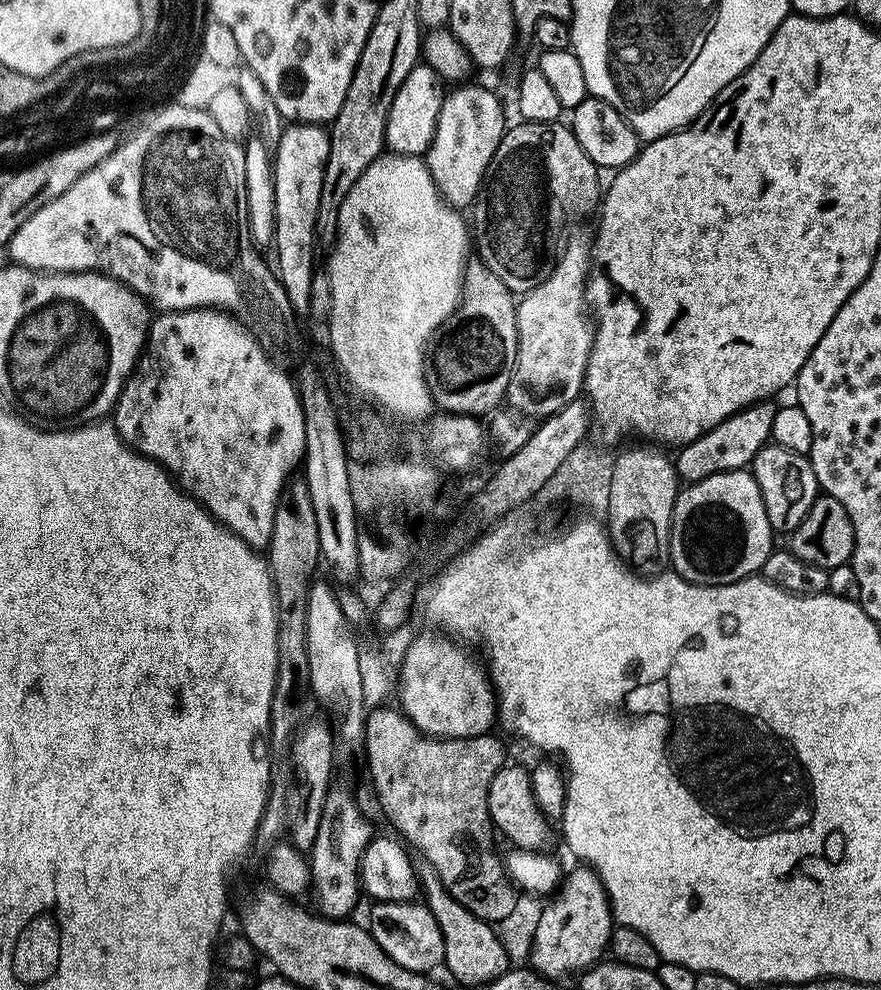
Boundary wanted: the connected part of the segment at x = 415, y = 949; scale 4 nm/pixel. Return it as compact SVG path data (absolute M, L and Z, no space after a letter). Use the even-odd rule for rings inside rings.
M376 902L368 912L366 927L369 934L378 942L381 950L398 966L411 972L431 973L431 968L440 968L444 962L444 939L434 914L423 902Z

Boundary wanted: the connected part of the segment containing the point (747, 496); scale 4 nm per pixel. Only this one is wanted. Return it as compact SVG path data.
M737 470L734 472L719 472L713 476L707 476L701 480L689 483L681 487L676 494L676 505L672 511L672 538L670 541L670 564L682 578L686 578L695 584L729 584L735 580L741 580L747 576L755 576L761 571L766 558L774 551L774 533L770 526L770 518L766 518L766 506L762 502L762 490L758 490L758 482L752 477L751 471Z

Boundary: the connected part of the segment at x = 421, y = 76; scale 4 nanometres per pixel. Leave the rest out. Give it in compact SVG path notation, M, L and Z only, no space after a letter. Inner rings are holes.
M417 63L398 88L386 118L385 145L389 153L398 156L423 157L434 142L438 114L446 95L446 82L431 66Z

